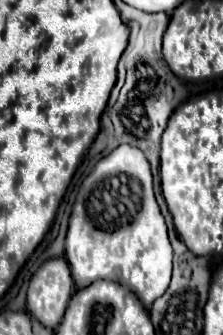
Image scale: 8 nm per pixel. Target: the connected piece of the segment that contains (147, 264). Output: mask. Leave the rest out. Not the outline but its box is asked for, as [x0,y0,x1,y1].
[65,144,173,310]

